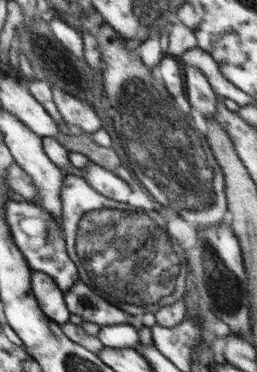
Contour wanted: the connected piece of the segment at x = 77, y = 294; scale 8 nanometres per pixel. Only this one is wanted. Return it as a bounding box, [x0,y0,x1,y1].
[63,280,130,327]

